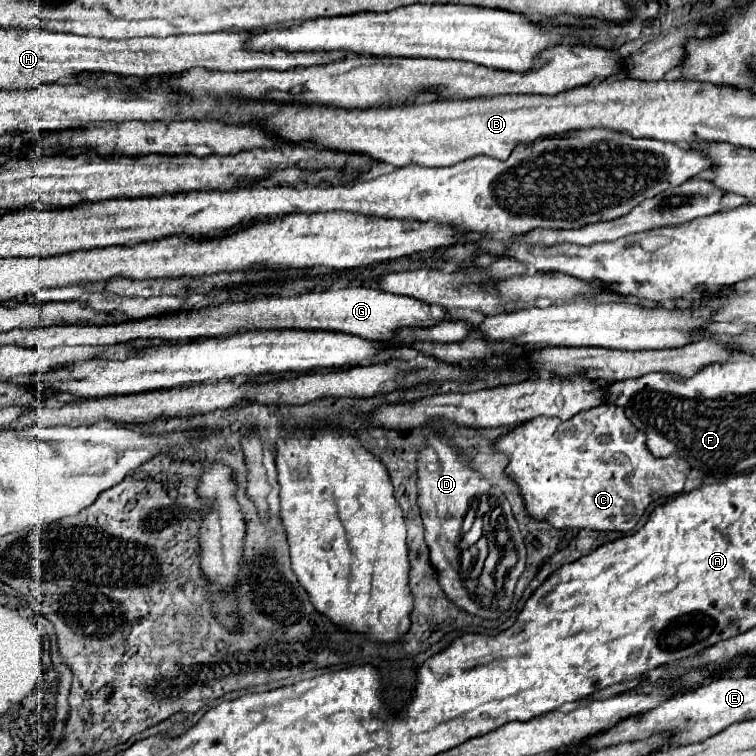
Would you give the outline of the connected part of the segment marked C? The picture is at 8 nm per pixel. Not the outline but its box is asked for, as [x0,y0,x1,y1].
[496,404,690,532]

